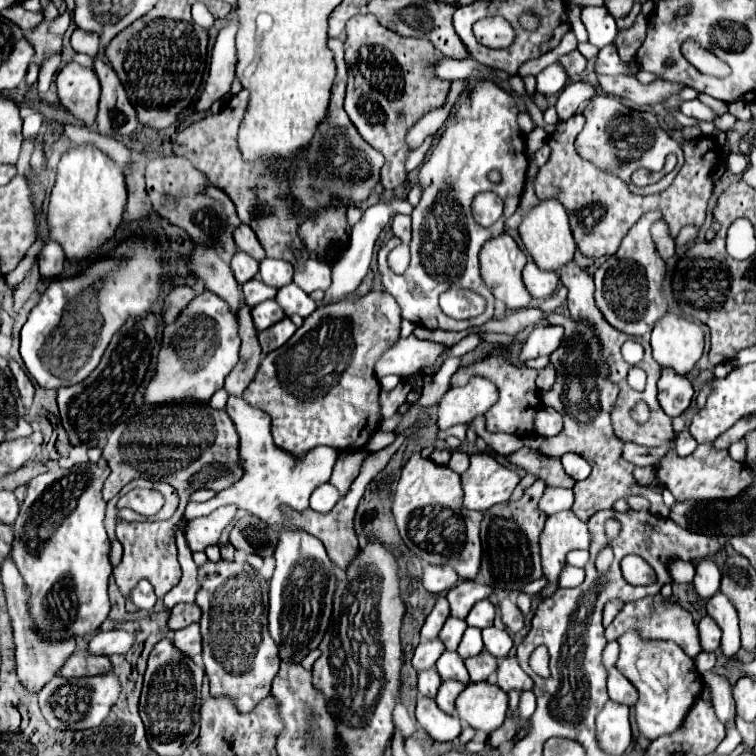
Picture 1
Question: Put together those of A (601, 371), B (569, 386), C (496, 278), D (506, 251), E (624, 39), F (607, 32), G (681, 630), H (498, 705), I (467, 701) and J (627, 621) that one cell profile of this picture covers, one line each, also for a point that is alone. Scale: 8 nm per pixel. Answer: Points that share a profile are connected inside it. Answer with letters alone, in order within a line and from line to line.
A B
C D
E
F
G J
H I

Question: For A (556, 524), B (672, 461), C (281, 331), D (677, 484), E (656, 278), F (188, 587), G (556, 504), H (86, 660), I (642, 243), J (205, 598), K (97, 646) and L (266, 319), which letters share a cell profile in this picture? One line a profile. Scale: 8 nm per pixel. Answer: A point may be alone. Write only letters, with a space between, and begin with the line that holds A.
A
B D
C
E I
F
G
H
J
K
L

